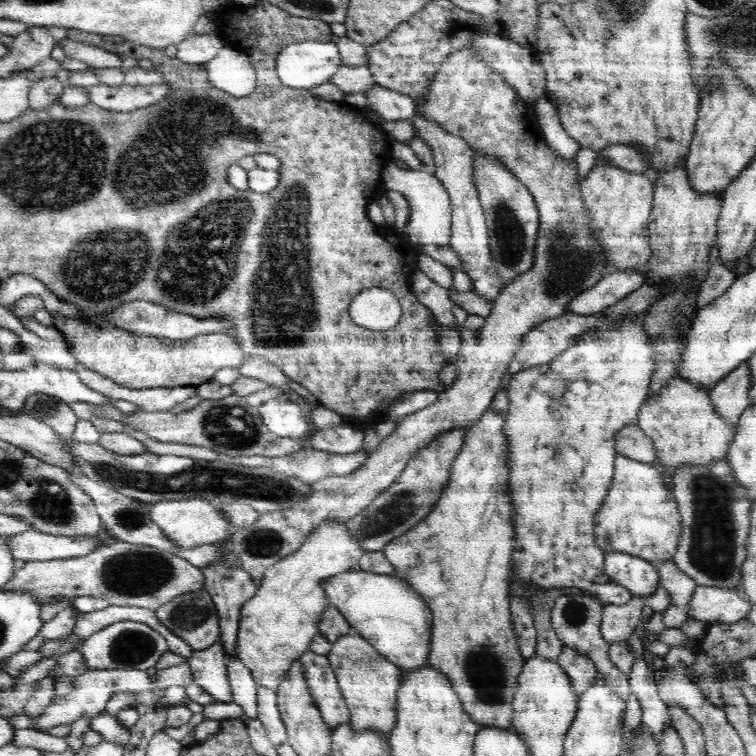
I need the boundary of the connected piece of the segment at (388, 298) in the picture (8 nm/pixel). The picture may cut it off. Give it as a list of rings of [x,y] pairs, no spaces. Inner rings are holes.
[[[372,287],[362,290],[349,304],[350,318],[368,330],[390,330],[398,323],[398,303],[392,292]]]

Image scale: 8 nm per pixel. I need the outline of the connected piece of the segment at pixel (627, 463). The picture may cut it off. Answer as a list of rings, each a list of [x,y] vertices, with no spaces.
[[[617,453],[608,494],[595,516],[596,545],[604,551],[624,552],[657,563],[671,560],[678,548],[682,517],[675,496],[653,463]]]

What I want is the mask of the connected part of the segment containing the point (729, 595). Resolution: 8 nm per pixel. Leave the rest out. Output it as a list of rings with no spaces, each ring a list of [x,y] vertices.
[[[697,586],[690,602],[689,618],[704,621],[707,625],[714,622],[734,624],[747,618],[753,606],[741,598],[741,589],[712,588]]]

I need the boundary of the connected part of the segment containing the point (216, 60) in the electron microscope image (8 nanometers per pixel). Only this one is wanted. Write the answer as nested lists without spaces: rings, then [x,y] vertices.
[[[225,45],[204,65],[208,84],[214,89],[236,98],[243,98],[256,90],[255,68],[248,54],[239,48]]]

